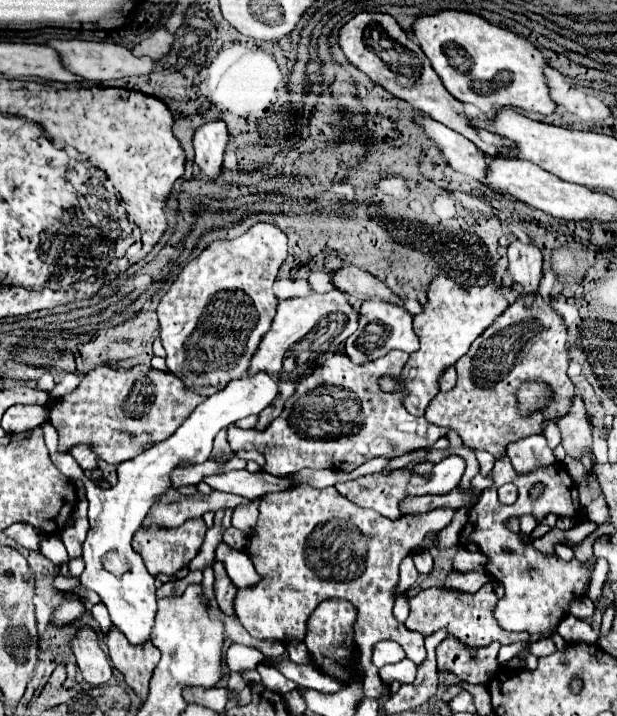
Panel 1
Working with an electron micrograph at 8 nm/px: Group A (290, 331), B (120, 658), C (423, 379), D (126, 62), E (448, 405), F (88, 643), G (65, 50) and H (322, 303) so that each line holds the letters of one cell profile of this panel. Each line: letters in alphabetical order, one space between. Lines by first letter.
A H
B
C
D G
E
F

